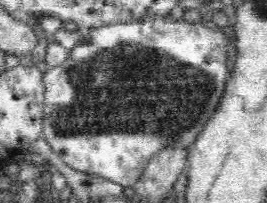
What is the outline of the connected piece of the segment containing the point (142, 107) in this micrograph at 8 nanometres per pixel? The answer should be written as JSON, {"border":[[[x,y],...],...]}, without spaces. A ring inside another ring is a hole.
{"border":[[[152,16],[137,20],[130,20],[124,23],[108,24],[102,27],[80,28],[80,42],[71,50],[70,57],[56,67],[47,68],[43,74],[45,86],[45,100],[42,137],[46,139],[51,149],[58,153],[61,159],[74,170],[95,174],[117,182],[118,184],[134,187],[138,179],[142,176],[146,165],[150,162],[162,148],[175,147],[188,149],[197,140],[197,136],[202,133],[205,125],[215,114],[222,94],[226,87],[226,62],[227,49],[230,44],[237,42],[234,37],[233,26],[224,28],[224,32],[211,30],[203,24],[188,24],[184,19],[174,20],[172,16]]]}

